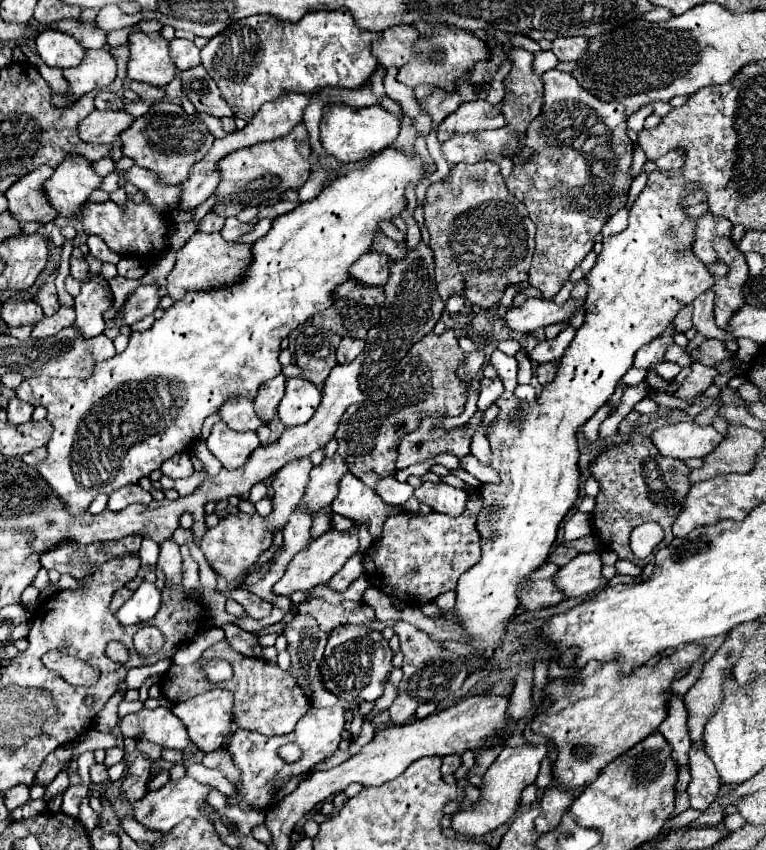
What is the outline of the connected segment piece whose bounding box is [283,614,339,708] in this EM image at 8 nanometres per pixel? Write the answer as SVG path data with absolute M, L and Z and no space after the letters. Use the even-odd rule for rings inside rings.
M295 614L293 622L283 630L283 634L287 636L287 642L289 642L287 652L291 656L291 676L297 680L297 684L303 690L303 694L307 696L311 708L323 708L323 706L337 704L339 698L323 686L323 678L321 678L321 672L319 672L319 662L323 658L323 650L325 650L325 644L327 644L327 634L319 630L317 622L311 616L299 616L299 614Z

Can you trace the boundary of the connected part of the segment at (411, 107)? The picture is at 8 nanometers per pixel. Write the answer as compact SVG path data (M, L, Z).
M389 68L385 78L383 78L383 86L385 86L385 94L393 100L397 100L401 104L403 114L409 114L411 118L421 114L421 106L413 94L413 90L409 90L405 84L397 82L397 68Z

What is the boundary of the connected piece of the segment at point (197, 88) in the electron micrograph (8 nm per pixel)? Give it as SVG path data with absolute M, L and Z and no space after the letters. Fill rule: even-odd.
M195 66L185 72L179 72L179 78L183 82L183 94L191 100L197 112L211 114L217 118L233 116L233 110L223 100L215 80L205 72L203 66Z

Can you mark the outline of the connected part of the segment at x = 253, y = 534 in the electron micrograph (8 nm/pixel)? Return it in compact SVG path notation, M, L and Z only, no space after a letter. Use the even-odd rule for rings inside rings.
M237 512L237 514L229 514L215 528L205 532L201 540L201 550L209 566L231 584L231 582L237 582L241 576L245 576L247 570L259 564L261 554L271 548L271 540L273 540L273 534L265 528L261 530L261 516L257 512L255 514Z

